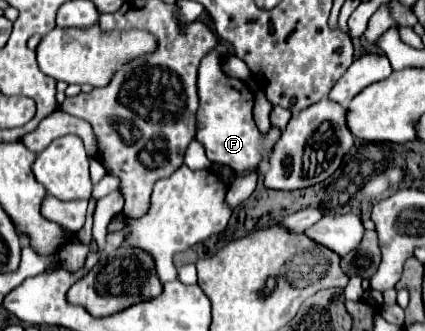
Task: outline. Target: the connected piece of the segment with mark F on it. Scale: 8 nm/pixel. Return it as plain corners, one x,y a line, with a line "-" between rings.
218,47
216,51
208,53
202,59
200,69
198,69
200,107
196,113
196,139
204,145
206,157
212,163
228,165
236,173
248,173
248,171
254,171
256,165
270,155
272,145
280,137
280,131
272,127
266,137
258,131
252,119
254,93
244,81
224,75
220,67
222,57
224,57
224,47

